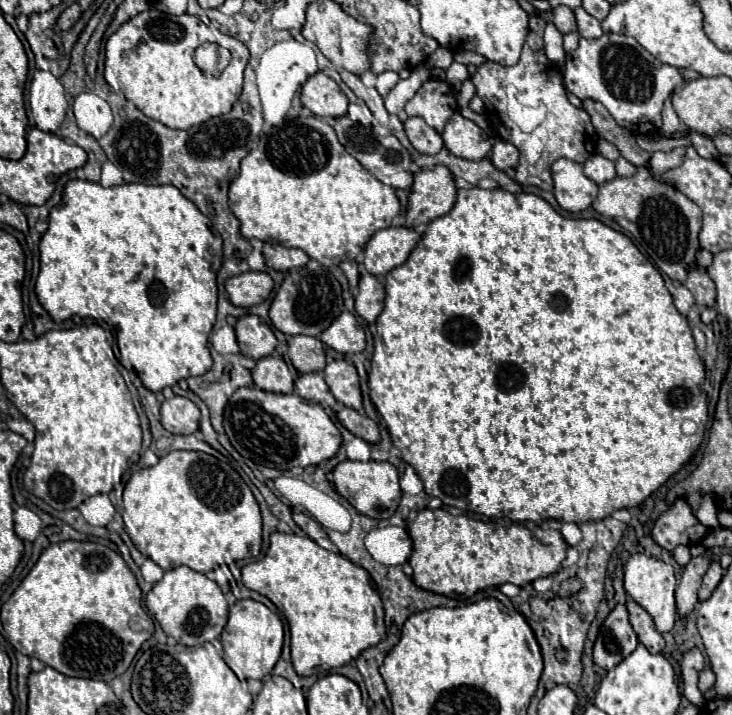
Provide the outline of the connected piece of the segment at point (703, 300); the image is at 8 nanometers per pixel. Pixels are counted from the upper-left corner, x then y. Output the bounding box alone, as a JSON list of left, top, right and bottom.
[684,267,716,307]

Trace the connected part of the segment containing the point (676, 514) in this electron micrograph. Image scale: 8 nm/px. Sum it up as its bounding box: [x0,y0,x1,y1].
[652,499,710,551]

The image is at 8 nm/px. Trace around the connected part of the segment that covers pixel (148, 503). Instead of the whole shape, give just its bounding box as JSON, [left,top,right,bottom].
[122,451,262,573]

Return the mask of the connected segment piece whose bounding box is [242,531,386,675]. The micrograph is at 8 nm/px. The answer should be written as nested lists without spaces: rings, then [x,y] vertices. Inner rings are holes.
[[[278,531],[272,533],[266,557],[242,569],[242,583],[248,589],[268,597],[278,607],[278,611],[288,619],[292,633],[292,665],[298,675],[324,675],[330,669],[350,663],[362,651],[386,639],[382,601],[370,581],[368,571],[338,553],[318,547],[310,537]]]

